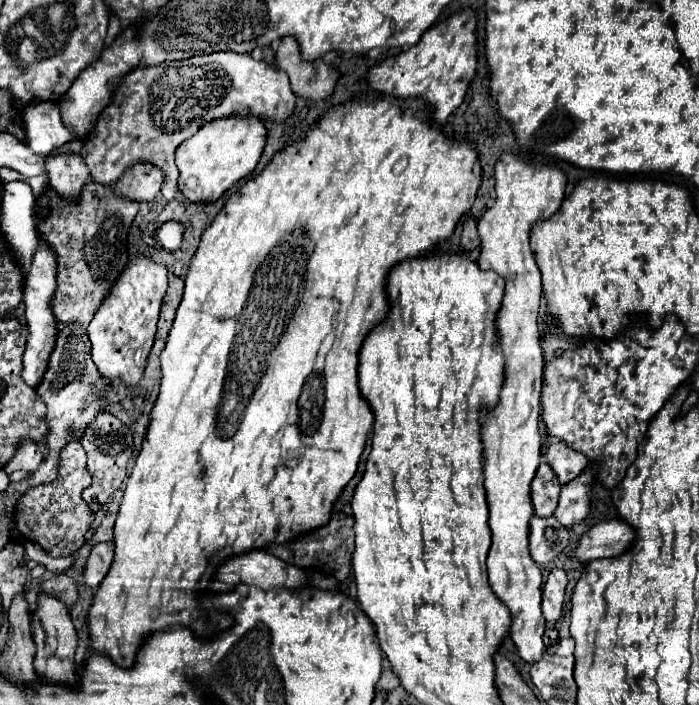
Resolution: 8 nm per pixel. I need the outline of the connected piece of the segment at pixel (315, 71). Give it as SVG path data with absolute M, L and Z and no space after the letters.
M293 38L281 40L275 54L275 66L289 74L293 92L311 102L325 100L333 92L337 82L337 72L327 64L305 62Z

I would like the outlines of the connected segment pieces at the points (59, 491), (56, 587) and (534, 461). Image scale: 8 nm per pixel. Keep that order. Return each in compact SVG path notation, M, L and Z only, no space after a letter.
M69 440L59 454L57 480L29 488L17 502L13 524L23 540L37 542L51 558L73 554L85 542L85 532L93 522L93 512L81 500L81 490L91 485L92 476L85 466L85 450L79 440Z
M53 576L49 580L45 580L43 584L35 584L27 590L27 602L29 602L29 608L35 610L35 602L37 602L37 594L39 592L47 592L51 596L57 596L59 600L63 600L69 608L73 606L73 602L77 600L77 584L75 580L67 578L67 576Z
M503 154L495 166L497 200L489 208L477 228L481 238L479 268L493 270L505 280L505 296L495 318L497 342L505 356L503 386L499 402L481 412L481 442L483 442L483 476L489 504L489 526L493 544L487 558L489 584L499 600L511 610L513 626L511 640L519 656L533 664L543 656L545 618L541 614L543 576L529 554L529 522L535 516L531 500L531 482L539 468L541 446L541 390L545 356L541 350L539 306L541 306L541 274L529 246L531 228L537 220L551 218L565 198L565 174L551 166L531 166L517 160L513 154Z

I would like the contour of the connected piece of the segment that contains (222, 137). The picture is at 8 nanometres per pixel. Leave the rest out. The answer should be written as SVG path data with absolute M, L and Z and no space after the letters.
M215 120L213 124L205 124L205 128L197 132L197 136L181 142L175 150L175 162L179 168L179 192L193 204L217 202L235 182L255 170L265 146L265 134L267 132L261 120Z

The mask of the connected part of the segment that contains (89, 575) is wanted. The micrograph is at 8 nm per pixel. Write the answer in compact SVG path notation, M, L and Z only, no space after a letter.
M101 542L101 544L93 546L93 550L85 562L85 568L83 568L83 584L87 588L97 590L97 586L109 572L109 566L113 560L113 550L115 550L113 542Z

